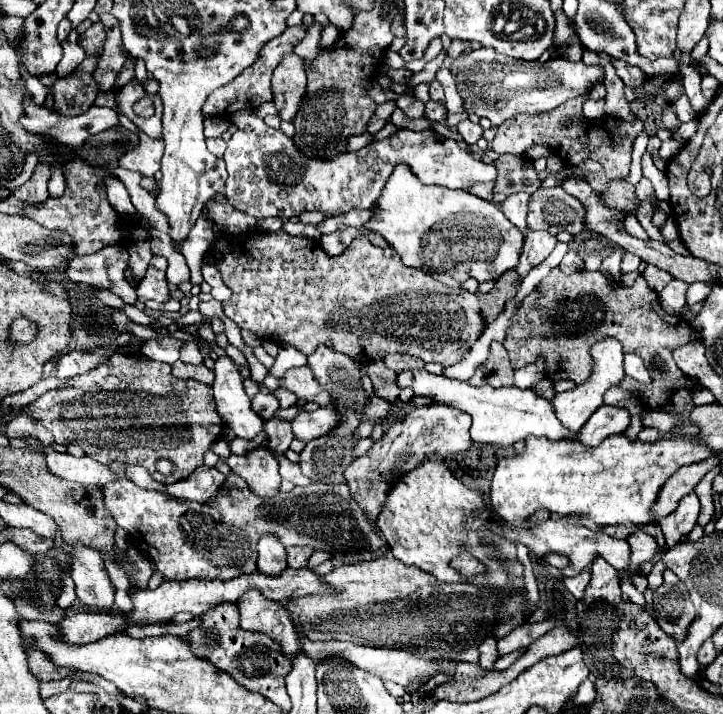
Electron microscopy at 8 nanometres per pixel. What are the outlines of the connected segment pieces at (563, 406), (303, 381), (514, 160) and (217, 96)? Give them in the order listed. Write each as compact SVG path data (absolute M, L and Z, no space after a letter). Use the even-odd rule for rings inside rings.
M605 337L601 341L597 341L591 349L589 349L589 355L593 359L593 369L591 369L591 375L585 383L573 387L571 391L565 391L565 393L559 393L553 397L553 403L555 403L555 411L561 419L561 423L569 429L569 431L579 431L583 427L583 423L603 405L603 395L609 387L615 387L617 383L623 381L625 377L625 369L623 369L624 353L622 344L619 339L615 337Z
M303 365L303 367L291 367L283 373L283 377L275 377L271 373L267 373L265 379L265 387L269 387L271 391L275 389L287 389L291 393L297 395L299 401L313 401L317 405L329 405L331 397L327 391L321 391L319 383L313 377L313 371Z
M515 155L497 157L497 161L493 163L499 171L495 179L495 189L493 189L495 193L513 195L513 193L526 192L531 195L537 191L541 181L533 171L533 167L529 167L527 171L523 169L523 161L525 157L515 157Z
M300 24L299 27L289 27L279 37L267 41L265 47L259 51L257 61L251 67L247 67L247 71L243 71L237 79L233 79L231 83L219 87L217 91L213 91L207 97L207 101L203 105L203 115L205 117L213 117L213 115L217 115L217 117L229 117L231 113L235 113L239 109L257 109L263 101L271 101L271 75L273 75L273 69L277 67L277 63L279 63L279 59L281 59L283 53L293 51L293 45L303 39L303 35L306 35L307 29L308 27L304 24Z

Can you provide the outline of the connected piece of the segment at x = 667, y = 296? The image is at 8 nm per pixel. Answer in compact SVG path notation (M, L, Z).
M681 279L669 281L663 287L663 291L659 293L663 311L667 311L669 315L681 315L681 311L685 307L685 291L687 291L687 283L683 283Z

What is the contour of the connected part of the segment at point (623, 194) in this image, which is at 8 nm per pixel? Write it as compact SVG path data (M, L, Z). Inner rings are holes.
M609 181L607 189L601 193L605 207L619 209L619 211L633 211L637 209L635 187L627 181Z

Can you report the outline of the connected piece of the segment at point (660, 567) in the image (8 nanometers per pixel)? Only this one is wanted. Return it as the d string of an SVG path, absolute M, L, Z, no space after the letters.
M658 561L654 565L651 573L649 573L649 576L647 576L648 588L655 591L658 587L662 585L662 583L664 582L662 573L665 570L666 570L666 566L662 561Z

